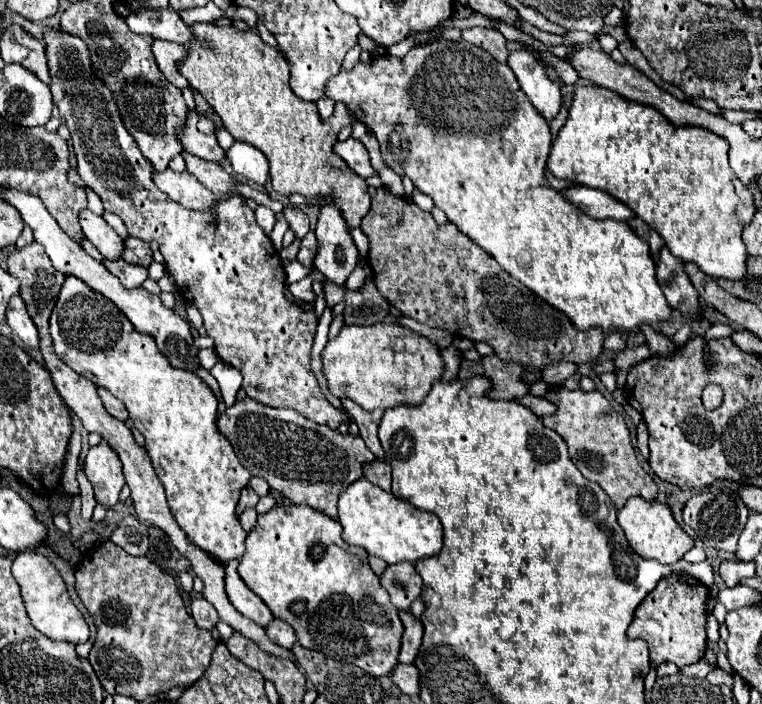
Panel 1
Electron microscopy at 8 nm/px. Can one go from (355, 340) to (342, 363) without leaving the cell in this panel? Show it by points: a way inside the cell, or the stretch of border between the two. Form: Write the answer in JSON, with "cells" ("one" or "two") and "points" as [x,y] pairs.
{"cells":"one","points":[[347,343]]}

